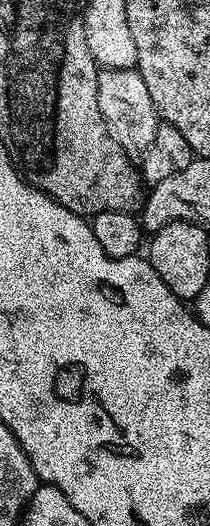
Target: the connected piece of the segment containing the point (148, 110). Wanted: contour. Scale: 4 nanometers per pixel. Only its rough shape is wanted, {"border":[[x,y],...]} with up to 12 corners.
{"border":[[136,68],[97,74],[99,111],[129,158],[161,119]]}

